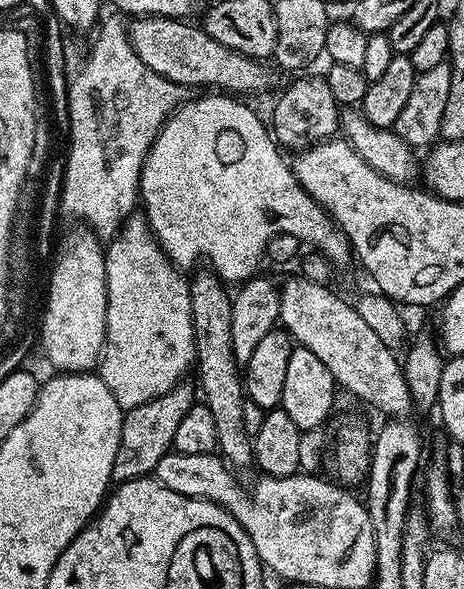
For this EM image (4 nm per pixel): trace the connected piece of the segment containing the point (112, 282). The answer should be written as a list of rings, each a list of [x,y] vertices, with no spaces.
[[[135,213],[123,223],[122,228],[118,230],[118,234],[105,244],[106,252],[106,296],[108,297],[108,305],[106,306],[106,345],[100,360],[100,374],[104,385],[108,385],[108,389],[112,389],[112,397],[116,397],[116,401],[124,409],[135,407],[136,405],[144,405],[144,401],[152,401],[161,395],[167,395],[177,383],[183,382],[187,378],[186,370],[191,370],[194,363],[194,334],[192,333],[192,301],[190,300],[190,284],[184,278],[183,272],[174,266],[174,262],[166,256],[162,251],[162,246],[154,240],[154,235],[150,232],[145,218],[141,214]]]

